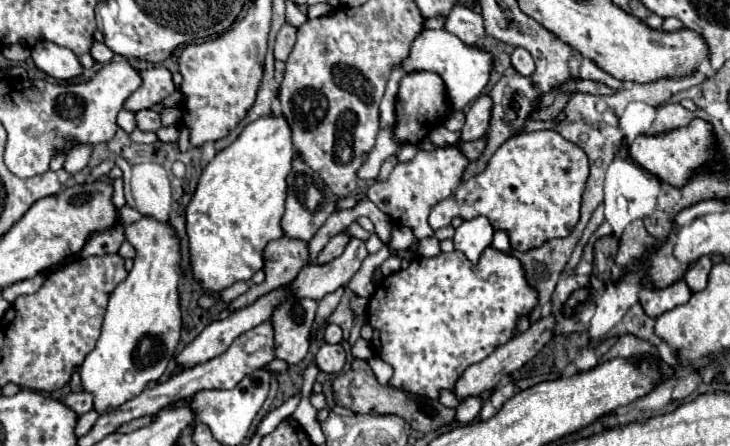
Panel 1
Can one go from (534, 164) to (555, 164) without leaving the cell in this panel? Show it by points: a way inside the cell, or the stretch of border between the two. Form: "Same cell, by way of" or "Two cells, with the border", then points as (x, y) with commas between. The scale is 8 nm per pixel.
Same cell, by way of (537, 160)

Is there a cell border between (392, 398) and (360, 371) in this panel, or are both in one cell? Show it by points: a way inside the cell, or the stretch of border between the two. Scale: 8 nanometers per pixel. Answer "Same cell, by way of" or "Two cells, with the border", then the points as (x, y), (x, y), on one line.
Same cell, by way of (378, 388)

